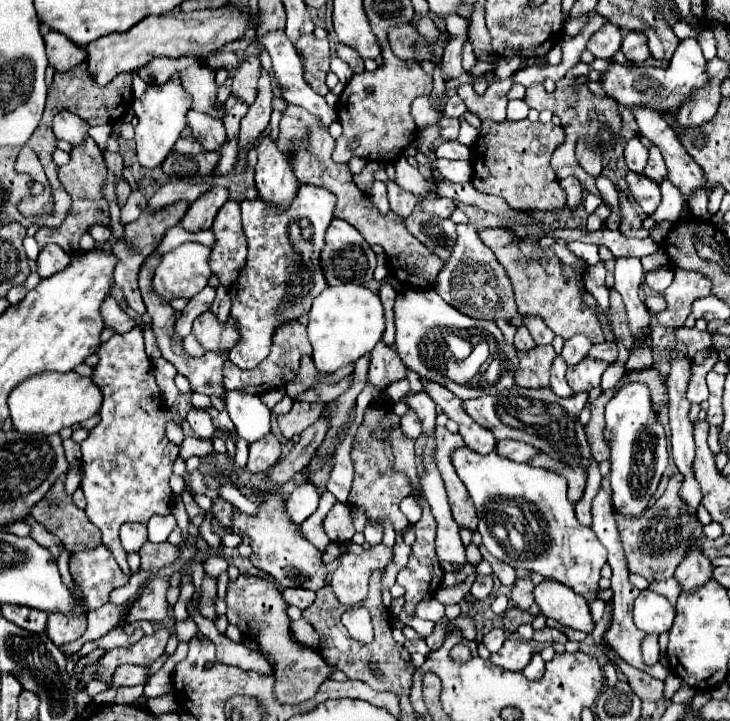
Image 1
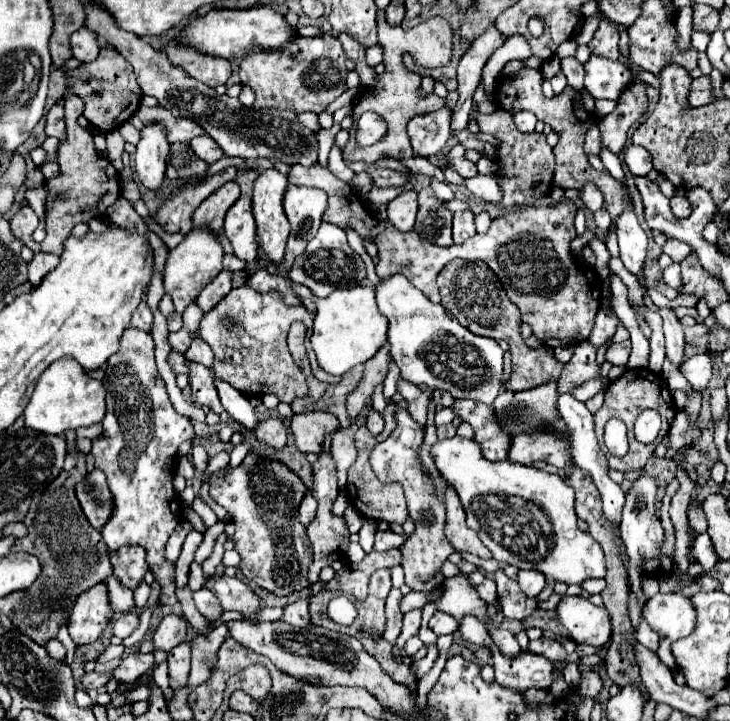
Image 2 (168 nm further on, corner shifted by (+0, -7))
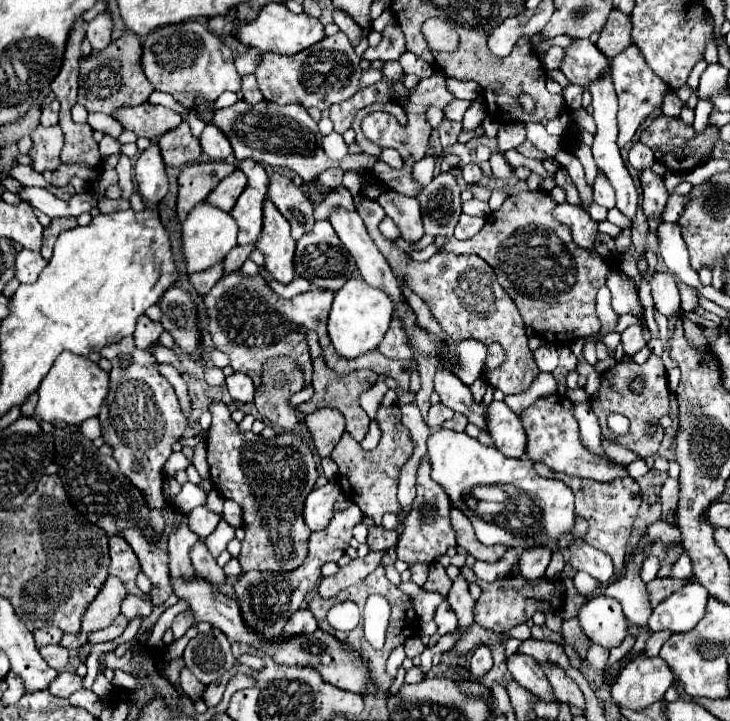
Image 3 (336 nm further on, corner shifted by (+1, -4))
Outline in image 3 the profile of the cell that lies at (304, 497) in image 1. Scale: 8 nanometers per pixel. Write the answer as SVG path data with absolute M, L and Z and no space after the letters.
M328 483L326 487L314 489L308 497L306 497L306 505L304 505L304 521L312 531L322 531L324 527L328 527L334 511L334 503L338 499L342 491L338 489L338 485L334 487L334 483Z

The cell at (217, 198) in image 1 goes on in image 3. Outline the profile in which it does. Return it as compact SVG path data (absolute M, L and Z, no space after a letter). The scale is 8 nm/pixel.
M236 169L232 175L228 175L226 179L222 179L222 183L208 195L208 203L224 209L224 211L232 211L234 203L238 201L238 197L242 195L244 187L246 187L246 175Z

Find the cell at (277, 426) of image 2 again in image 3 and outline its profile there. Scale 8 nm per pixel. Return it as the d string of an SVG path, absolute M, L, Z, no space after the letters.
M276 357L264 361L262 383L256 389L256 409L258 413L276 427L292 429L298 423L296 409L288 403L288 399L304 387L304 377L300 367L296 367L296 359Z

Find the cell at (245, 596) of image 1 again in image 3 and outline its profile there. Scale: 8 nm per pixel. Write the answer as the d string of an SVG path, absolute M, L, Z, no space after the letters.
M202 539L196 541L196 545L192 547L190 559L192 559L192 567L196 569L196 575L204 577L212 585L220 585L226 579L222 567L218 567L216 559L212 555L208 555L208 547L204 547Z

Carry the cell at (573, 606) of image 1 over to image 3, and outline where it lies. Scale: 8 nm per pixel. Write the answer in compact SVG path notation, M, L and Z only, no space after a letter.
M606 595L588 599L580 609L578 621L588 639L606 649L618 647L628 635L628 619L624 619L620 603Z

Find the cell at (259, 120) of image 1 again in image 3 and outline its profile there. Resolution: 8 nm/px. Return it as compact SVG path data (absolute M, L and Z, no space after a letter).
M206 161L206 163L194 163L188 167L182 167L178 181L180 183L180 193L178 193L178 219L184 221L186 215L204 201L210 191L230 173L234 173L236 167L230 163L220 163L220 161Z

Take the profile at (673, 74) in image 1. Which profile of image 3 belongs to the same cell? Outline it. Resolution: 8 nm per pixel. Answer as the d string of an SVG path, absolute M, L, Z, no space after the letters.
M572 39L572 43L564 49L564 59L560 71L566 75L570 83L588 85L602 77L608 69L608 59L590 39Z

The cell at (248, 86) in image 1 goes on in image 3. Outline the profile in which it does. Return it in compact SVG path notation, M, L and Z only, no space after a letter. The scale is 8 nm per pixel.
M344 33L326 37L296 55L266 53L260 67L256 69L256 79L266 101L274 101L280 105L302 103L306 109L318 107L322 111L330 109L334 103L350 99L360 89L360 77L360 57L356 55Z

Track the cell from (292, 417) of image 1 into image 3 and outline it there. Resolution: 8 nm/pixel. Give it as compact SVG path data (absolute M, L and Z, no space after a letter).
M320 409L316 413L306 415L306 425L312 433L320 457L330 457L332 449L340 441L340 435L346 431L344 415L336 409Z

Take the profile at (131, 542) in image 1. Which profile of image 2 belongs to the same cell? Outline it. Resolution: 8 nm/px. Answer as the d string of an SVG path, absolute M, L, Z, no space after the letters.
M121 546L117 552L111 554L111 564L113 564L113 574L125 584L127 588L135 588L147 570L145 562L145 550L139 546Z

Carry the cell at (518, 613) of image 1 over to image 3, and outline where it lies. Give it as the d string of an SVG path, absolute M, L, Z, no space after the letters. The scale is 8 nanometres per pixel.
M568 619L568 621L564 621L564 625L562 625L562 637L564 637L568 643L576 645L580 657L586 659L586 651L588 651L588 647L592 645L592 641L584 635L578 619Z

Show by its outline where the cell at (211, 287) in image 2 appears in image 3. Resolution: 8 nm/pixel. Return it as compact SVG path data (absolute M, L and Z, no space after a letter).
M252 243L252 245L236 245L224 259L224 275L238 271L240 265L244 265L244 261L250 257L250 253L254 249L256 249L256 243Z

